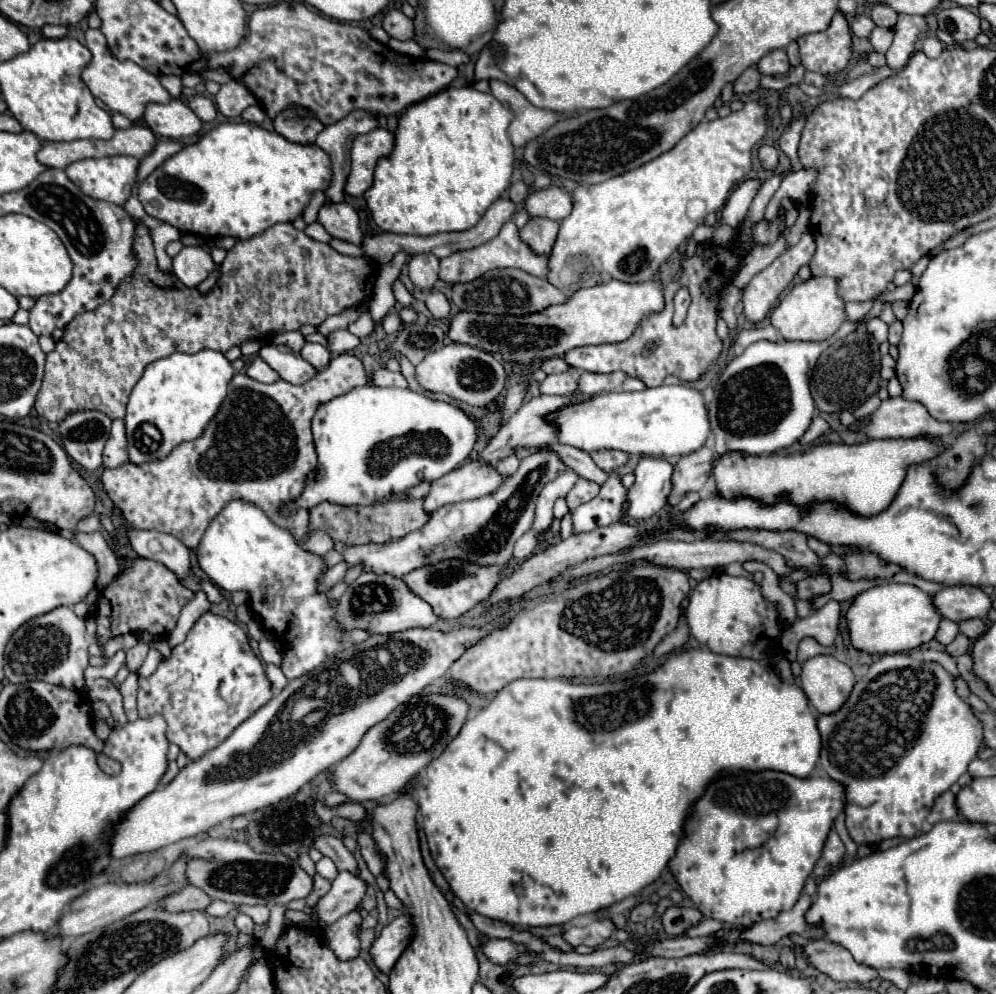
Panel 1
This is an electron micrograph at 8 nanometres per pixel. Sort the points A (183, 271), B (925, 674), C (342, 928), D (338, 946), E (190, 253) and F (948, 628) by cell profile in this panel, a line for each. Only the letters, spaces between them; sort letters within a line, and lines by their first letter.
A E
B
C D
F

